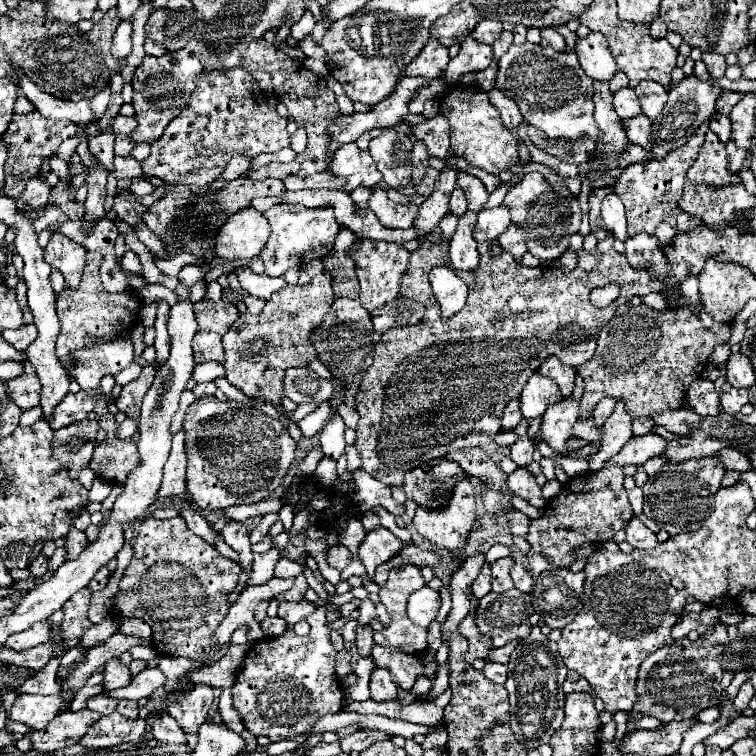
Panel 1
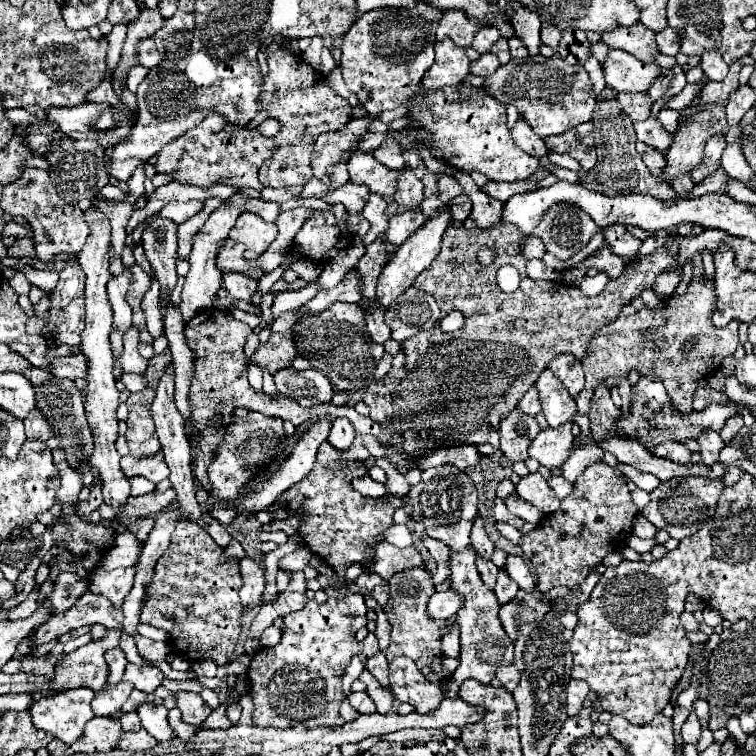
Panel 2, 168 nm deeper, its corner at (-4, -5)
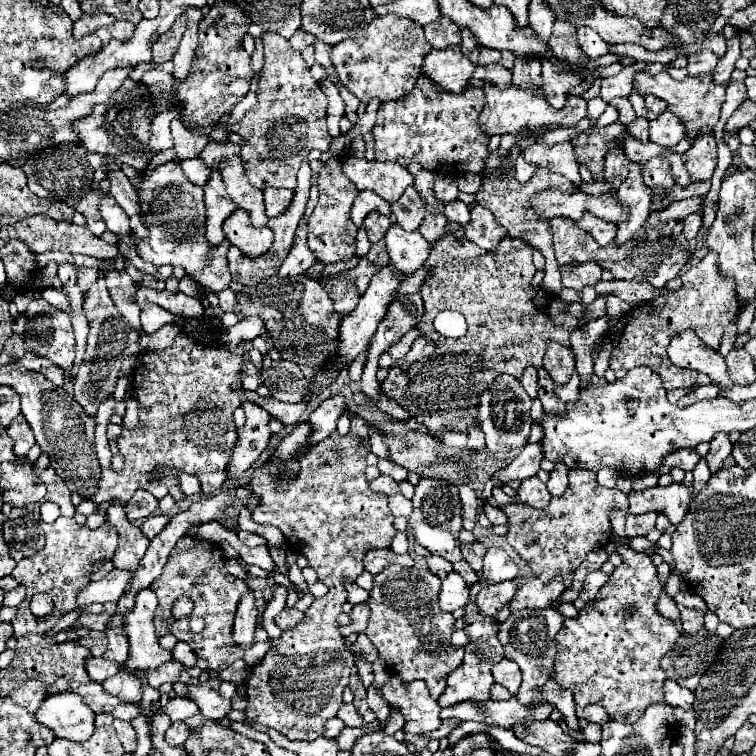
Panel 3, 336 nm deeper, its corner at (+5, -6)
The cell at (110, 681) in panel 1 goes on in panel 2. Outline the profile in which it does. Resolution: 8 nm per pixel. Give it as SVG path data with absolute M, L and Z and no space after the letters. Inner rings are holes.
M132 663L126 665L124 681L134 683L134 687L144 693L154 693L164 679L166 679L164 673L154 665L132 665Z

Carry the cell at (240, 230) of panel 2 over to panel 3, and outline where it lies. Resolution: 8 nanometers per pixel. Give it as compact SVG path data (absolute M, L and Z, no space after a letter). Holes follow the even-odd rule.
M235 210L225 222L223 232L231 244L235 244L249 258L265 254L273 242L273 232L269 226L255 228L251 216L245 210Z

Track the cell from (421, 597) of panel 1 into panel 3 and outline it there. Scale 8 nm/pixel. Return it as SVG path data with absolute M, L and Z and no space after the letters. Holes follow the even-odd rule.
M449 572L447 578L443 580L441 592L439 592L439 608L443 612L453 612L457 608L463 608L465 602L469 600L469 586L463 582L461 574Z

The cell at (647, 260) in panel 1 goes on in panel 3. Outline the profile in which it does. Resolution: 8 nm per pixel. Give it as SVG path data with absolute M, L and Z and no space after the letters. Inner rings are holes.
M585 214L585 220L577 222L583 230L587 230L597 242L599 246L607 246L615 240L617 234L617 226L609 224L609 222L601 222L601 218L593 218L591 214Z

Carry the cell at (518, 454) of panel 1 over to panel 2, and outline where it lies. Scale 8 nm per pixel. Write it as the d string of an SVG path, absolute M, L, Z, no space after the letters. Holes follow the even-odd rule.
M516 407L512 413L502 417L500 433L500 451L510 461L526 461L528 459L528 445L540 433L540 425L532 415L520 413Z

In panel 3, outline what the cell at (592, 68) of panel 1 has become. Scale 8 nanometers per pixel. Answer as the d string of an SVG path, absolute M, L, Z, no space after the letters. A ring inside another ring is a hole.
M639 70L639 72L635 72L633 90L637 90L643 96L653 94L657 98L663 98L667 102L667 108L683 122L685 138L689 138L689 142L695 142L695 138L697 138L697 134L693 134L693 132L699 132L701 128L715 128L715 124L719 122L721 104L725 100L725 88L723 86L713 86L711 76L705 76L705 78L687 76L683 82L677 82L667 72L661 72L661 74L653 76L645 70Z

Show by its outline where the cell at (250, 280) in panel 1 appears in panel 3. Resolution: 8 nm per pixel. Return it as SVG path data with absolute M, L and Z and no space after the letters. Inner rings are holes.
M167 162L163 166L157 166L151 176L147 176L139 190L141 194L141 208L143 208L143 222L149 226L149 242L141 242L135 238L137 242L137 250L139 250L139 256L143 260L149 260L151 264L155 266L163 266L163 264L169 264L169 266L181 266L185 268L185 272L193 274L203 286L207 286L209 290L213 292L221 292L225 288L229 288L231 284L231 274L229 274L229 268L227 268L227 258L225 258L225 248L229 248L229 242L223 242L223 246L207 246L205 242L205 204L203 204L203 188L201 186L195 186L191 184L185 174L181 172L181 168L175 164L175 162Z

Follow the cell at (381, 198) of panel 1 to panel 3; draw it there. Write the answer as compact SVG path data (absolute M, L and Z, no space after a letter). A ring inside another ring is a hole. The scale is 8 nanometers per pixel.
M395 222L389 226L385 234L385 242L387 242L387 254L391 258L391 264L397 270L401 270L405 276L411 276L427 260L429 242L425 242L419 230L407 232L401 230L401 226L397 226Z

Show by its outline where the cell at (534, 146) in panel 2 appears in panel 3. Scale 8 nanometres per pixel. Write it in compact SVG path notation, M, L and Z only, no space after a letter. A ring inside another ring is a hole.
M569 142L555 146L541 146L541 150L523 150L523 158L525 162L537 164L539 168L549 168L551 172L569 178L573 184L581 184L579 164L573 156L573 146Z

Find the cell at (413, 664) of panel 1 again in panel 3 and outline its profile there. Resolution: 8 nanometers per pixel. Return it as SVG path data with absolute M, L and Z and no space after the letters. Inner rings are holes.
M389 674L383 684L383 696L391 706L397 706L405 718L405 732L409 734L425 734L437 730L439 720L439 702L431 698L425 682L413 680L405 682L397 674Z

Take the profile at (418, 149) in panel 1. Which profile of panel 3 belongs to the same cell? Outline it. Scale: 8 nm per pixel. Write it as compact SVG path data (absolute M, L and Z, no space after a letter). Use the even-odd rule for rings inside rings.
M437 212L437 214L433 214L433 216L427 216L423 222L421 222L421 234L423 234L423 238L429 242L429 244L433 244L441 234L445 234L445 224L447 224L447 218L441 214L441 212Z

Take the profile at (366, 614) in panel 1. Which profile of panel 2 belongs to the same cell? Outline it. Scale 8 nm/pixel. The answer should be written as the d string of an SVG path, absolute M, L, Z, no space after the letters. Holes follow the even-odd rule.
M368 633L366 639L362 641L362 651L366 657L372 657L378 653L378 641L376 641L376 635L374 633Z

